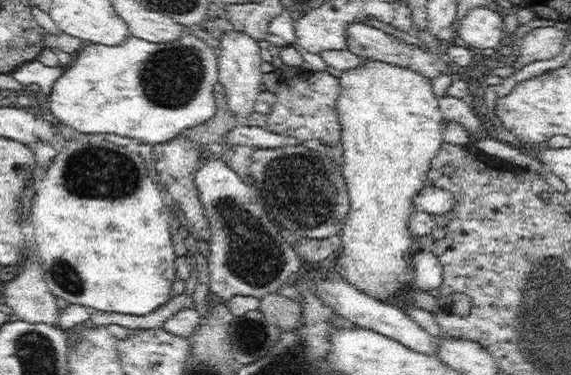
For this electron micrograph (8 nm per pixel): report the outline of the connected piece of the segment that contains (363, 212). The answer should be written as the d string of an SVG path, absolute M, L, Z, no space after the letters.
M363 59L362 65L356 69L348 69L341 73L340 78L340 95L337 97L337 112L341 125L341 147L343 148L343 158L341 163L341 173L347 185L349 194L350 208L347 213L347 219L342 230L339 232L341 246L343 247L338 261L334 267L327 269L329 275L339 275L345 279L350 285L353 285L358 291L390 305L401 307L405 302L412 302L406 298L408 293L415 289L414 285L414 267L413 255L419 249L418 239L410 230L410 217L415 211L415 198L420 191L423 191L428 182L428 169L432 163L432 159L436 157L436 153L442 147L443 143L443 127L442 114L439 110L438 98L432 92L431 80L422 77L419 73L408 69L407 67L398 67L391 63L383 61L372 61L371 59Z

